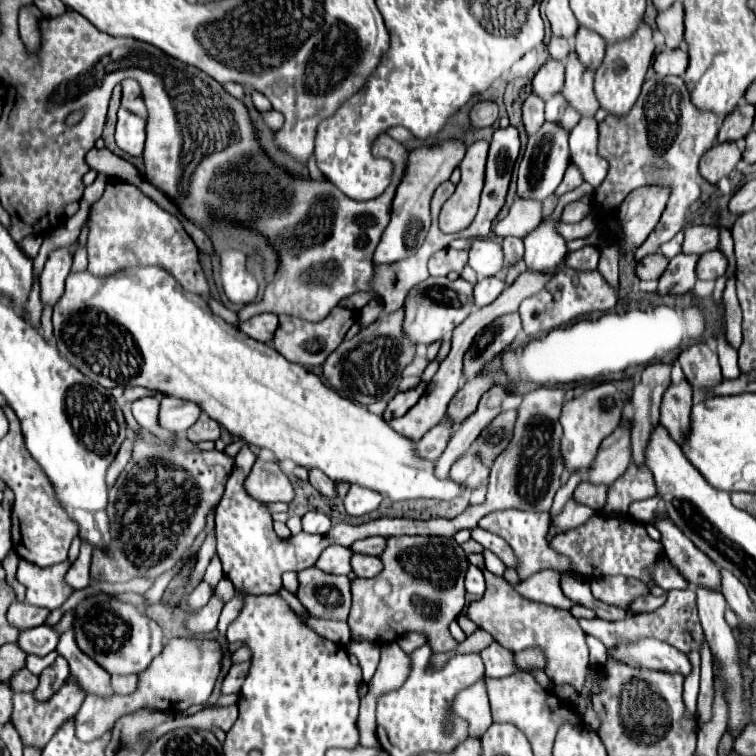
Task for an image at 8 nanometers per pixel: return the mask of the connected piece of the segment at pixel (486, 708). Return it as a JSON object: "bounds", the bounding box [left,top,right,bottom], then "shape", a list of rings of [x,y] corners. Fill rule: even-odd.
{"bounds":[450,679,492,737],"shape":[[[484,679],[476,681],[474,685],[462,689],[452,705],[450,711],[460,717],[466,719],[470,723],[470,737],[480,737],[484,735],[484,731],[492,725],[492,717],[490,717],[490,705],[488,705],[488,693],[484,687]]]}

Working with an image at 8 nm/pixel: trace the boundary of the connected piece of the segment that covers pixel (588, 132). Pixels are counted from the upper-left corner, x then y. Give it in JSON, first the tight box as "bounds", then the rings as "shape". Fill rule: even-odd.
{"bounds":[570,117,608,183],"shape":[[[594,117],[580,119],[580,123],[570,131],[570,157],[572,165],[576,165],[588,183],[602,183],[608,171],[608,163],[598,157],[596,141],[598,141],[598,123]]]}

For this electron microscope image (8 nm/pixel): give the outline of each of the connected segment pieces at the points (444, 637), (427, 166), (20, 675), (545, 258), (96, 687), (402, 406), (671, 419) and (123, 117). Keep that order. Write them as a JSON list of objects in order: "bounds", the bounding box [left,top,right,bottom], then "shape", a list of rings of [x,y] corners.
[{"bounds":[347,537,468,653],"shape":[[[392,537],[388,539],[386,551],[380,555],[380,559],[384,563],[384,571],[378,577],[352,581],[352,606],[347,620],[352,633],[351,640],[390,643],[408,631],[422,631],[428,635],[428,645],[436,653],[456,649],[458,641],[450,635],[448,625],[464,607],[464,575],[468,569],[464,549],[454,539],[444,537]]]},{"bounds":[374,141,466,265],"shape":[[[446,141],[440,147],[432,149],[416,149],[410,153],[410,165],[408,175],[400,183],[394,203],[392,203],[392,219],[380,239],[380,245],[374,253],[374,265],[386,265],[396,263],[400,259],[406,259],[414,255],[420,249],[420,229],[422,229],[422,243],[430,227],[430,199],[432,193],[440,183],[444,183],[450,173],[460,165],[462,157],[466,153],[466,147],[460,141]]]},{"bounds":[10,669,38,693],"shape":[[[20,669],[12,679],[10,679],[10,687],[16,693],[28,693],[34,691],[38,687],[38,677],[32,675],[28,669]]]},{"bounds":[524,221,566,273],"shape":[[[542,221],[532,233],[524,237],[524,263],[528,271],[554,273],[566,257],[566,241],[556,233],[556,223]]]},{"bounds":[56,629,112,697],"shape":[[[68,629],[60,635],[60,643],[56,647],[58,655],[62,655],[70,663],[70,677],[78,683],[78,687],[86,695],[100,695],[100,697],[112,697],[112,685],[110,675],[92,659],[88,659],[74,641],[74,631]]]},{"bounds":[384,381,428,421],"shape":[[[420,381],[416,387],[408,389],[408,391],[404,391],[404,393],[398,393],[398,395],[388,403],[388,409],[386,409],[386,413],[384,413],[384,419],[388,421],[388,419],[392,419],[392,417],[404,415],[410,407],[414,407],[414,405],[418,403],[420,393],[424,393],[426,387],[428,387],[428,383]]]},{"bounds":[660,381,692,445],"shape":[[[688,381],[680,385],[670,385],[662,397],[660,423],[670,433],[670,437],[682,445],[690,431],[690,409],[692,409],[692,387]]]},{"bounds":[116,107,146,157],"shape":[[[120,107],[118,109],[118,123],[116,123],[116,145],[134,157],[142,155],[144,125],[146,125],[144,119],[140,119],[138,115]]]}]

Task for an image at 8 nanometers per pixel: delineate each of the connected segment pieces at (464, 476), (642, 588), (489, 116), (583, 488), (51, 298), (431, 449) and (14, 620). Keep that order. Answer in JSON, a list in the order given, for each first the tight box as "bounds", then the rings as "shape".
[{"bounds":[450,451,490,489],"shape":[[[468,451],[464,453],[450,469],[450,475],[456,483],[468,487],[468,489],[476,489],[480,487],[486,479],[488,479],[490,467],[480,459],[480,455],[476,455],[476,451]]]},{"bounds":[592,577,648,607],"shape":[[[598,577],[592,579],[592,595],[608,605],[620,605],[628,607],[628,603],[634,597],[646,595],[648,587],[640,583],[638,579],[628,579],[628,577]]]},{"bounds":[470,101,498,127],"shape":[[[484,101],[484,103],[474,105],[470,119],[476,127],[488,127],[498,119],[498,105],[492,101]]]},{"bounds":[574,481,608,511],"shape":[[[580,481],[576,491],[574,491],[574,499],[578,503],[584,503],[584,505],[592,507],[594,511],[602,511],[606,507],[608,487],[594,485],[594,483],[588,483],[588,481]]]},{"bounds":[40,247,72,305],"shape":[[[62,247],[50,253],[42,275],[40,275],[40,285],[42,285],[42,303],[54,305],[62,293],[64,293],[64,279],[72,269],[72,249]]]},{"bounds":[416,417,454,461],"shape":[[[446,417],[444,421],[440,421],[436,427],[432,427],[418,443],[416,443],[416,453],[420,457],[428,457],[432,461],[440,459],[440,455],[444,453],[444,447],[448,445],[448,439],[452,437],[454,425],[450,423],[450,419]]]},{"bounds":[8,601,50,631],"shape":[[[16,601],[8,609],[8,623],[14,625],[14,627],[20,627],[24,631],[24,629],[30,629],[30,627],[42,625],[48,615],[50,615],[48,609]]]}]

